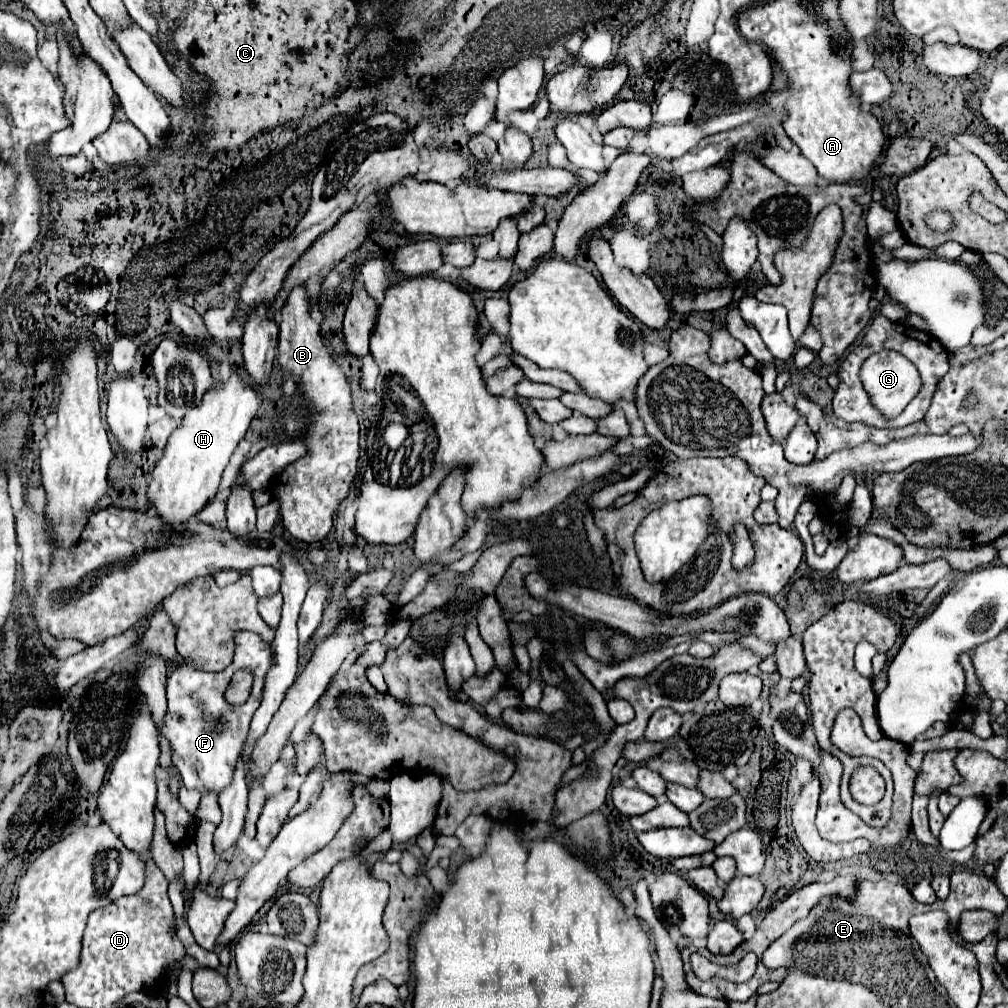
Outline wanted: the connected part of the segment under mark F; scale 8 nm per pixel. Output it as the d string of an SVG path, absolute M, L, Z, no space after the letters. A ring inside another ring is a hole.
M238 631L234 639L236 639L236 653L230 667L226 667L220 673L206 673L194 669L192 661L184 661L174 669L166 685L168 715L166 715L164 735L172 745L174 763L182 775L184 787L198 789L200 793L206 791L220 793L232 783L234 767L244 747L250 719L260 705L262 685L266 669L270 665L270 645L266 645L258 635ZM240 669L252 673L254 677L252 693L244 705L230 705L224 699L224 691L230 685L232 675Z

